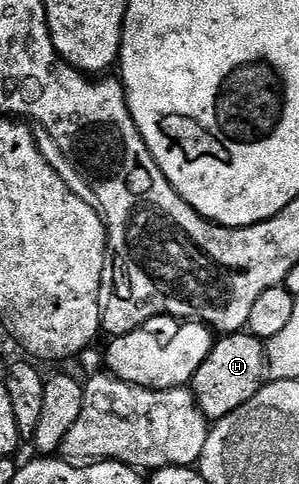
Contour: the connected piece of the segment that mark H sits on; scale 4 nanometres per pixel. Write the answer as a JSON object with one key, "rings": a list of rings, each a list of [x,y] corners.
{"rings":[[[243,330],[215,339],[208,358],[204,358],[200,370],[196,370],[188,387],[207,421],[217,422],[240,410],[240,406],[256,395],[267,380],[266,344],[250,331]]]}

